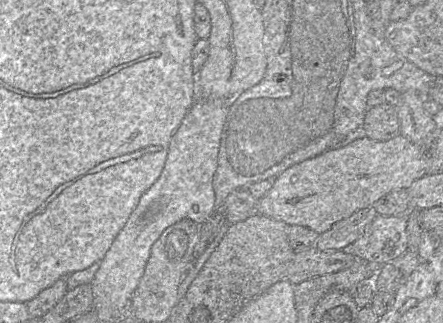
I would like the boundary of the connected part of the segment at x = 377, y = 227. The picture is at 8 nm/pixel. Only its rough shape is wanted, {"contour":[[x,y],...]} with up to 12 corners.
{"contour":[[377,215],[343,251],[380,267],[408,250],[406,215]]}

